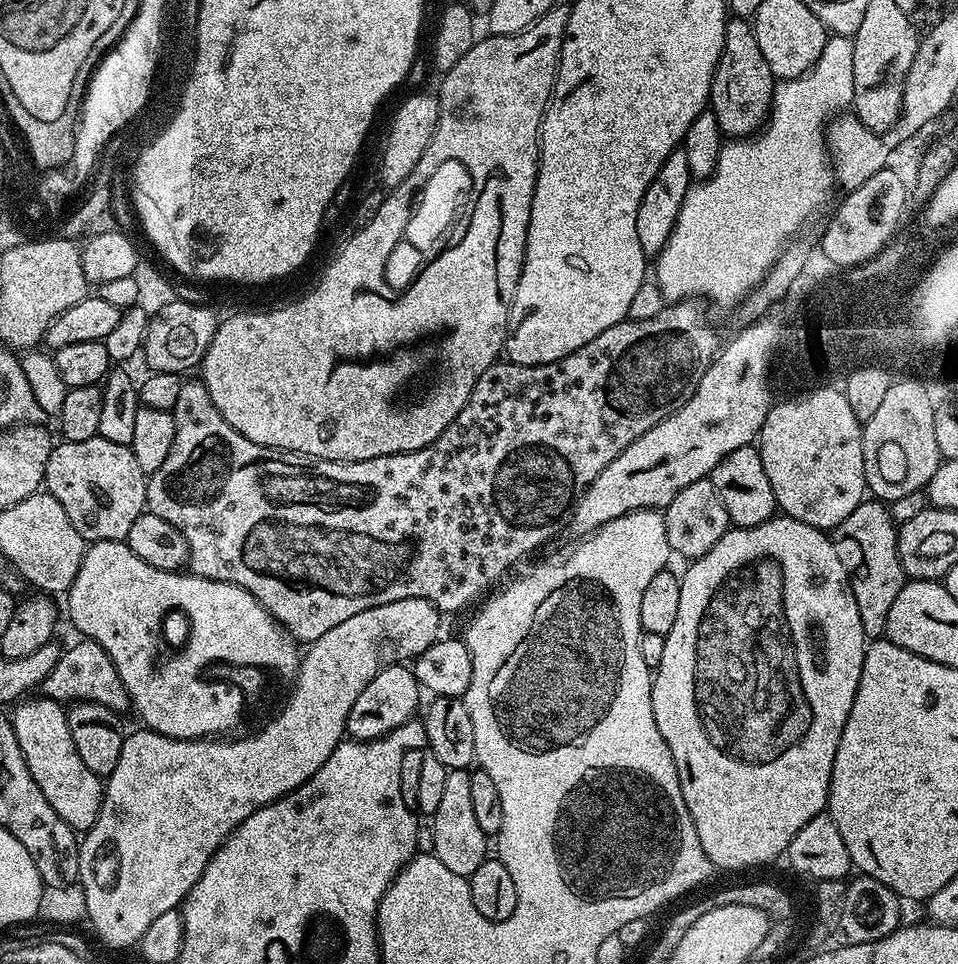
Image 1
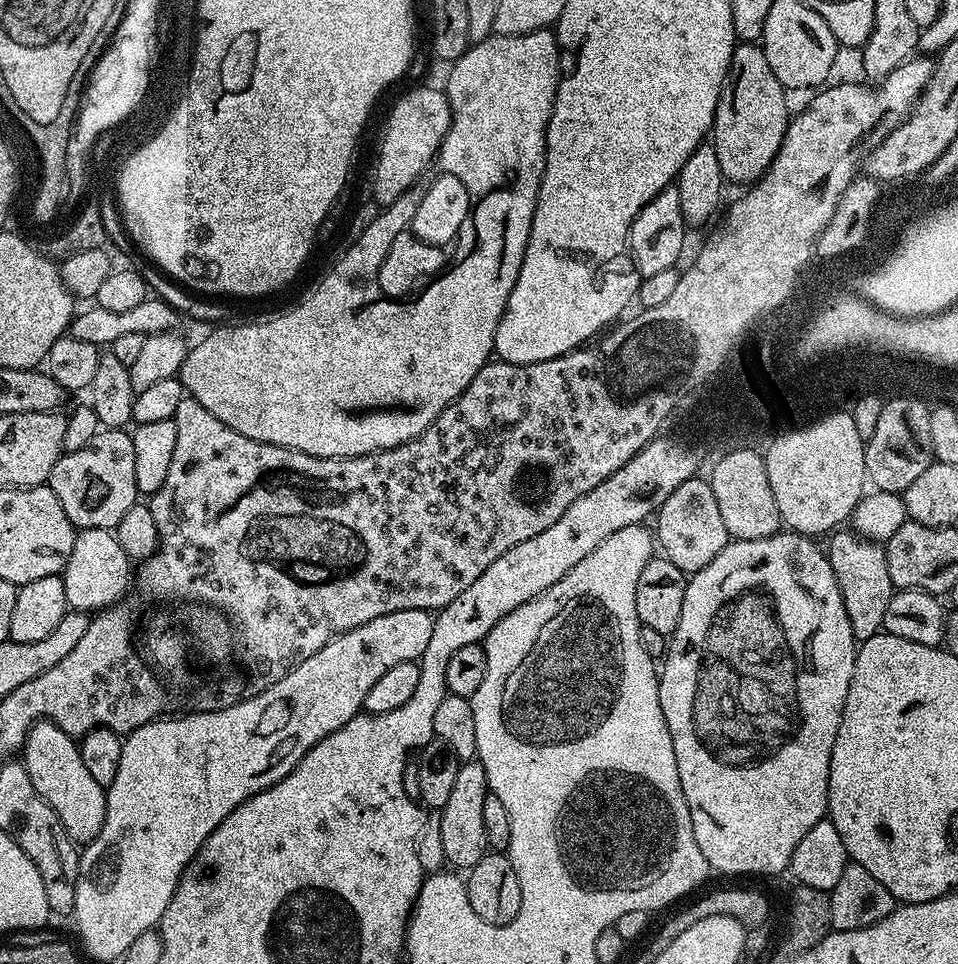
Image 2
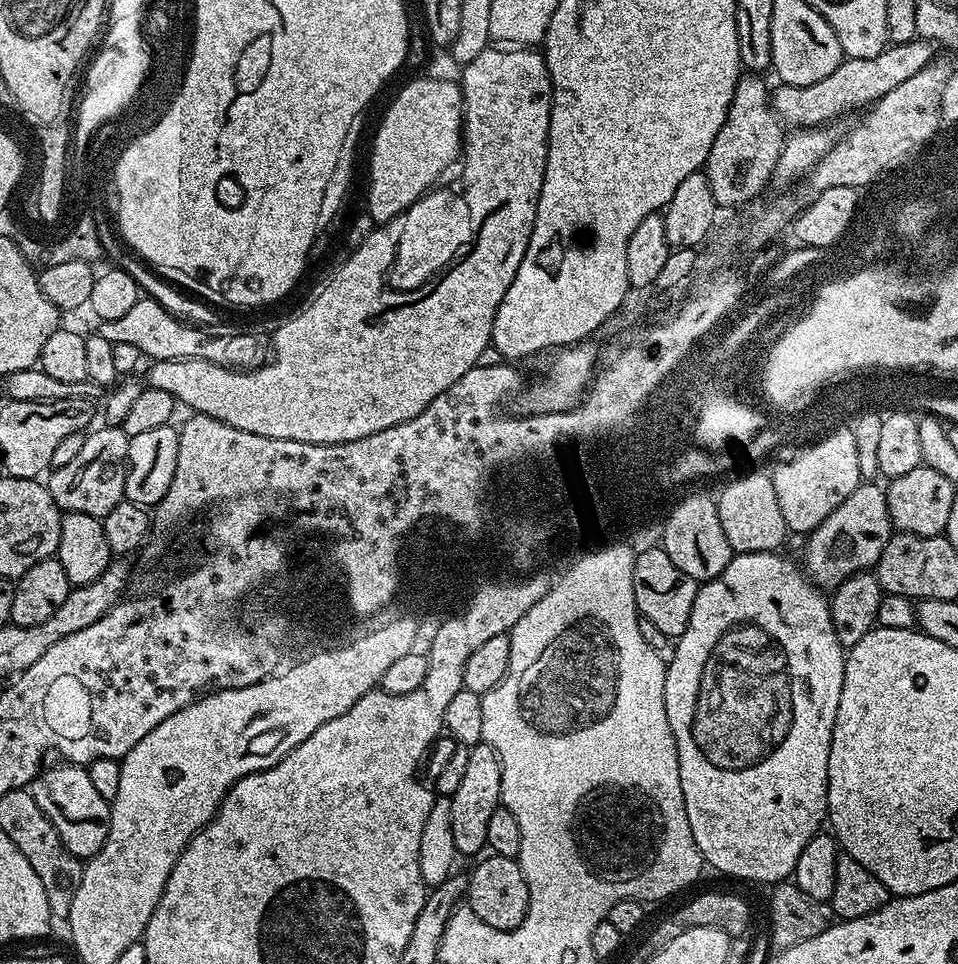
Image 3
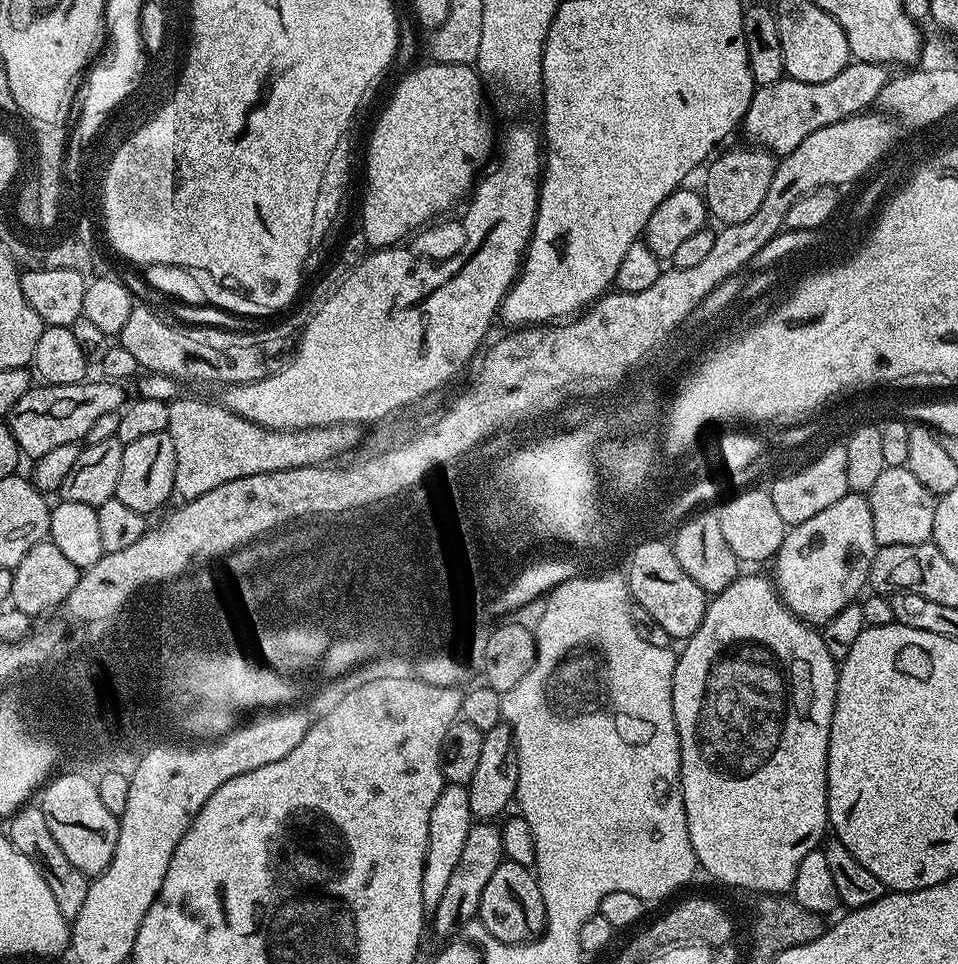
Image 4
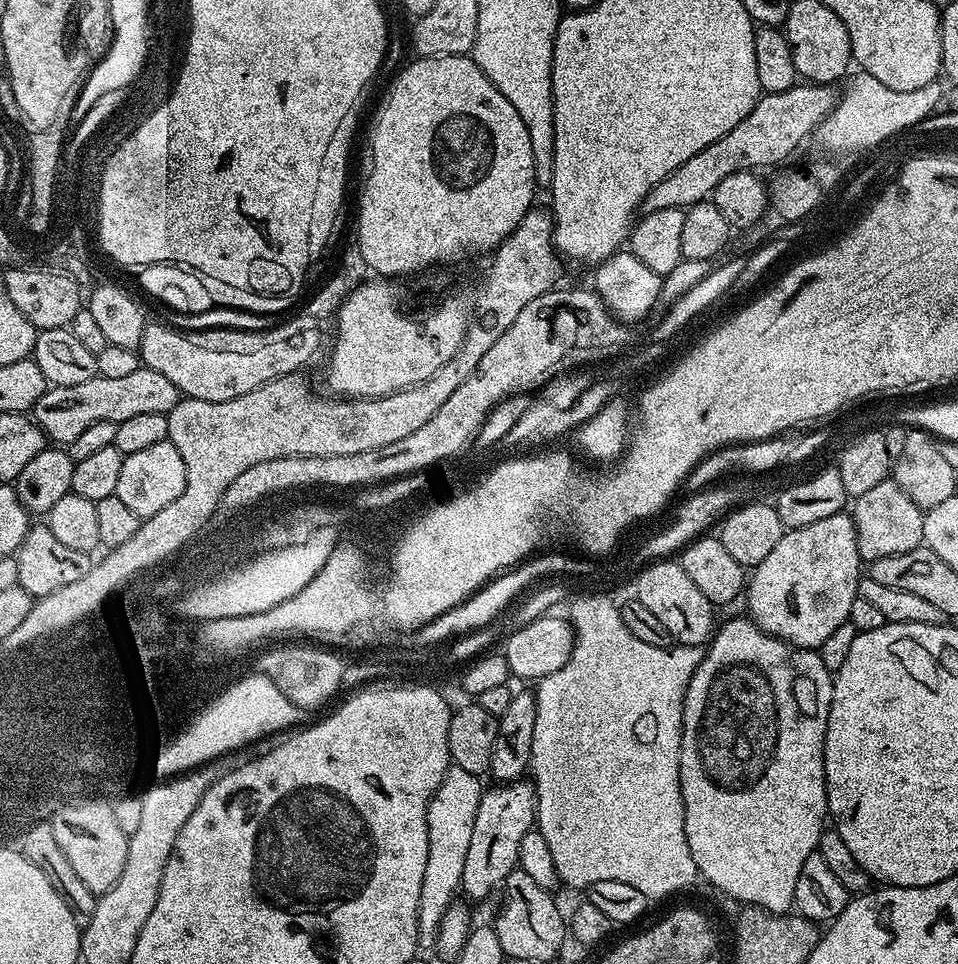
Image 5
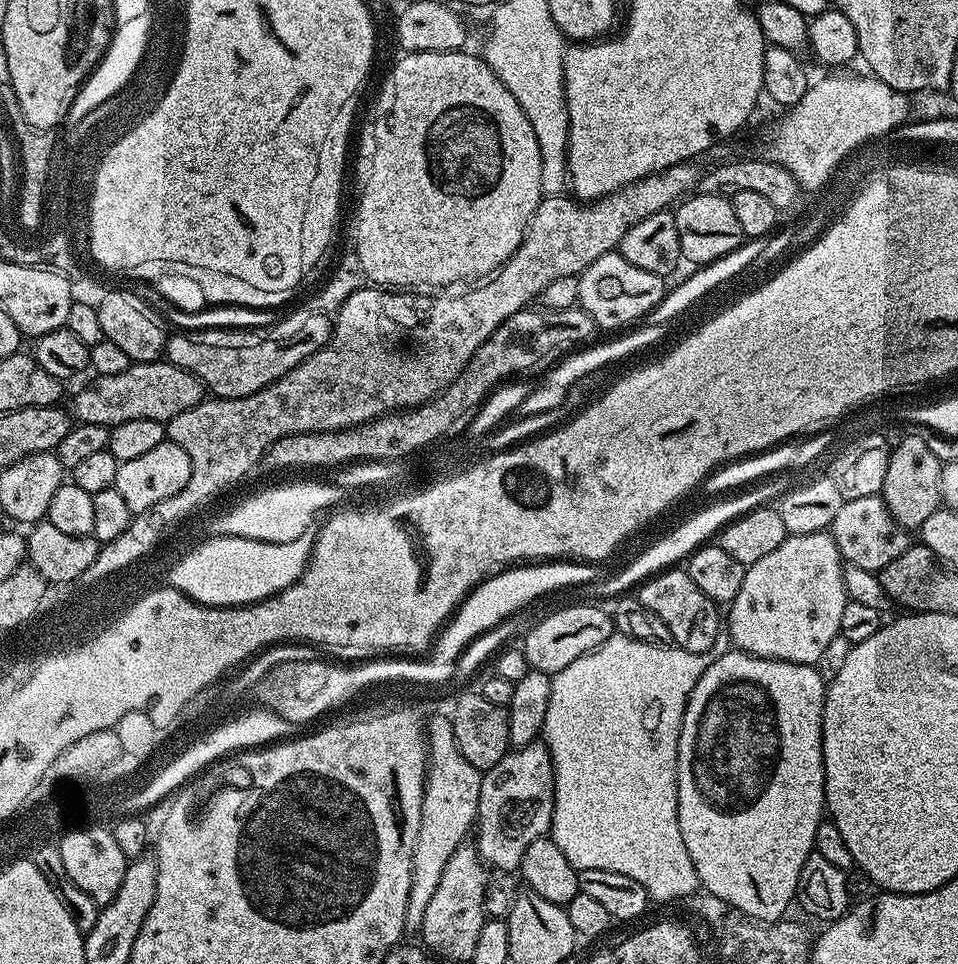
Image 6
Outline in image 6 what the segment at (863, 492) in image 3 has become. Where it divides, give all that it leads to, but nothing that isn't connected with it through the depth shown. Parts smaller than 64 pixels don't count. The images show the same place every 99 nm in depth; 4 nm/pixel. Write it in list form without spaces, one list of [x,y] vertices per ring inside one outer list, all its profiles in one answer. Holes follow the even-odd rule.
[[[827,531],[802,534],[801,536],[789,534],[782,542],[782,546],[778,546],[778,550],[770,550],[770,554],[766,554],[766,558],[758,558],[758,562],[745,567],[742,586],[731,604],[727,605],[726,608],[726,636],[728,632],[729,638],[732,639],[731,647],[741,652],[749,652],[751,656],[765,656],[771,660],[781,660],[782,662],[798,662],[799,664],[811,664],[813,666],[819,665],[822,653],[826,651],[826,646],[829,642],[834,642],[834,638],[840,635],[842,610],[846,610],[846,606],[848,605],[848,595],[842,582],[843,573],[844,564],[840,559],[840,551],[834,542],[834,538]]]

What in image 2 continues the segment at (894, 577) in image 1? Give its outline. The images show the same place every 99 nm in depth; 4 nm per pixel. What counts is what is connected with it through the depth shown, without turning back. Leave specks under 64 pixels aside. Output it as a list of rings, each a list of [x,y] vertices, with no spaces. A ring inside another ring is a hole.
[[[844,531],[831,533],[832,541],[826,544],[828,561],[842,594],[842,606],[846,606],[846,618],[850,618],[850,630],[854,630],[857,642],[863,642],[880,635],[886,618],[886,606],[890,606],[894,589],[890,582],[890,570],[886,570],[883,547],[864,536],[857,536],[855,531]]]

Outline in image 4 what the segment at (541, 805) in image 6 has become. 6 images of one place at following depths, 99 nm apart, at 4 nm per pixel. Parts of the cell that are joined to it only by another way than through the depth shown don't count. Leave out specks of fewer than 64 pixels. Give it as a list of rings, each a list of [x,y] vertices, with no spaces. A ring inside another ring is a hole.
[[[492,822],[473,823],[470,834],[466,838],[466,847],[462,849],[462,855],[458,858],[458,866],[454,866],[454,874],[450,877],[446,891],[442,894],[442,902],[431,913],[430,928],[444,938],[452,938],[457,935],[460,927],[471,925],[477,919],[482,902],[482,890],[486,882],[490,882],[494,870],[498,870],[501,860],[504,859],[500,828]]]

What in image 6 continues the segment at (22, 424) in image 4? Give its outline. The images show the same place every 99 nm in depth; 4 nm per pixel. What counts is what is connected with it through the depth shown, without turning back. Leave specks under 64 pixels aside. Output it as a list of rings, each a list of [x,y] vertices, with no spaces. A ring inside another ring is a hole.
[[[164,358],[149,364],[132,364],[122,370],[122,374],[96,376],[93,381],[73,398],[70,412],[79,423],[101,424],[107,428],[118,422],[130,422],[130,418],[154,418],[167,422],[182,414],[182,410],[198,406],[206,396],[204,385],[193,372],[174,366]]]

